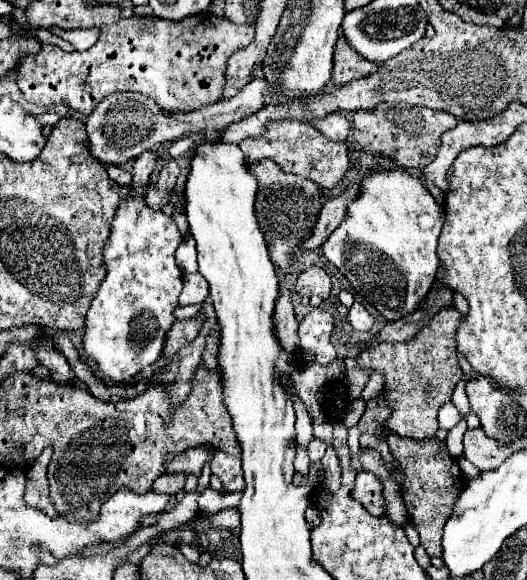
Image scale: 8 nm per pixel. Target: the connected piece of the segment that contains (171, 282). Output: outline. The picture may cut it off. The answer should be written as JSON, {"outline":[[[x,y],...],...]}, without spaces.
{"outline":[[[147,150],[133,162],[133,190],[131,196],[121,200],[119,210],[115,214],[113,226],[111,226],[111,236],[103,248],[105,264],[107,264],[107,276],[99,286],[97,296],[91,302],[91,308],[87,312],[87,322],[85,322],[85,338],[83,338],[83,348],[91,360],[97,362],[97,368],[105,374],[105,378],[113,382],[127,382],[135,374],[139,374],[143,368],[155,364],[161,360],[161,352],[165,346],[165,338],[169,328],[175,322],[173,310],[179,306],[177,298],[183,288],[183,274],[179,266],[175,264],[173,252],[177,250],[181,242],[181,234],[177,230],[177,224],[171,216],[163,212],[155,212],[147,208],[145,204],[145,186],[149,182],[149,176],[157,164],[155,152]]]}

